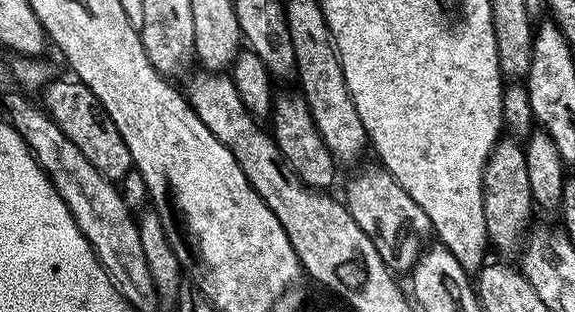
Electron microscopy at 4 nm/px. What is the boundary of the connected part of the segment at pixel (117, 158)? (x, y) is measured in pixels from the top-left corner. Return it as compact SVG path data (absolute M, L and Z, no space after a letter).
M49 81L42 90L44 93L43 109L52 118L54 124L82 150L82 155L86 156L86 159L102 176L112 183L119 183L121 178L126 176L126 172L133 168L130 148L126 148L126 140L122 140L122 132L114 128L114 120L110 120L98 96L94 96L94 92L90 92L90 88L86 88L84 82L71 81Z

